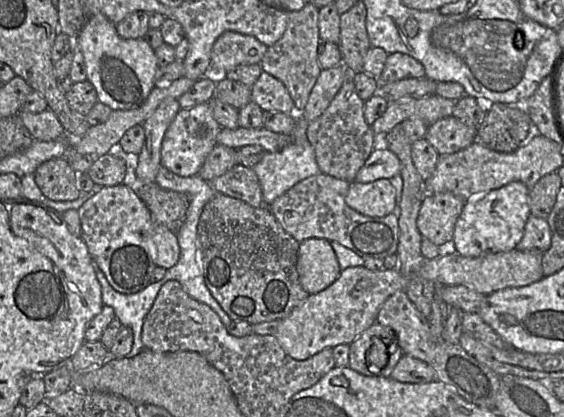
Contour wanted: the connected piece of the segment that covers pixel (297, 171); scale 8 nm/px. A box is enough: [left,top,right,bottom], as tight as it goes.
[252,115,321,207]

